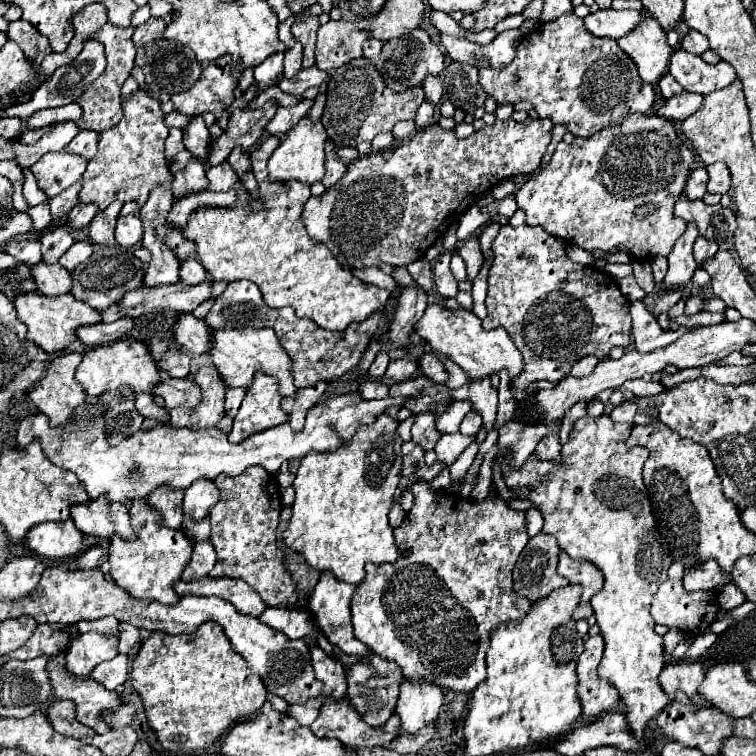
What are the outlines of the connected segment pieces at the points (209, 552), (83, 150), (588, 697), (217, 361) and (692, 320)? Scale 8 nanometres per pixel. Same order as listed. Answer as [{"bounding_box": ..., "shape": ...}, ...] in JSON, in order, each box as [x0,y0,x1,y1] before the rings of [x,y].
[{"bounding_box":[181,540,217,582],"shape":[[[209,540],[197,542],[193,556],[189,560],[189,566],[185,568],[185,574],[181,576],[181,580],[191,582],[191,580],[197,580],[197,578],[203,578],[213,570],[215,564],[217,564],[217,554],[215,554],[215,548],[211,546],[211,542]]]},{"bounding_box":[65,130,99,158],"shape":[[[81,130],[73,142],[65,148],[67,152],[73,152],[73,154],[81,154],[85,158],[91,158],[95,152],[97,152],[97,142],[99,142],[99,132],[93,132],[93,130]]]},{"bounding_box":[577,636,619,718],"shape":[[[601,636],[587,638],[585,650],[577,660],[577,696],[581,704],[581,716],[591,718],[599,716],[603,712],[609,712],[617,706],[619,694],[613,690],[613,686],[607,686],[607,682],[601,682],[597,678],[597,666],[601,662],[601,650],[603,650]]]},{"bounding_box":[209,328,297,398],"shape":[[[225,328],[225,330],[215,330],[213,338],[215,338],[215,342],[213,342],[213,350],[209,354],[211,354],[213,364],[217,366],[221,378],[229,386],[249,388],[253,384],[253,374],[259,370],[263,374],[277,378],[281,396],[293,398],[297,394],[297,386],[295,386],[293,374],[291,374],[293,360],[289,358],[289,354],[285,350],[281,350],[273,328],[243,328],[241,332],[235,332],[233,328]]]},{"bounding_box":[675,311,724,329],"shape":[[[702,311],[693,316],[682,315],[676,318],[675,321],[679,321],[679,325],[685,326],[688,329],[699,326],[711,326],[723,322],[724,313]]]}]

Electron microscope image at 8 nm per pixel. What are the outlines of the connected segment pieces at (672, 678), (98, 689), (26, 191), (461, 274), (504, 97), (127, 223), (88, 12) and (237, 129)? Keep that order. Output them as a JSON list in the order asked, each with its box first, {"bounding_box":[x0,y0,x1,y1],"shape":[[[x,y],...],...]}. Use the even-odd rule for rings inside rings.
[{"bounding_box":[659,662,715,708],"shape":[[[675,662],[667,664],[659,674],[659,684],[663,692],[669,696],[669,702],[675,700],[677,692],[683,692],[689,702],[697,708],[715,708],[707,698],[699,694],[699,686],[705,678],[705,672],[699,662]]]},{"bounding_box":[47,660,123,734],"shape":[[[49,660],[47,670],[53,682],[53,694],[63,700],[73,700],[77,706],[77,720],[93,728],[97,734],[105,734],[109,730],[105,708],[121,708],[123,696],[115,690],[107,690],[103,684],[93,682],[87,676],[67,672],[67,668],[57,660]]]},{"bounding_box":[23,168,49,206],"shape":[[[23,168],[25,170],[25,184],[23,184],[23,198],[27,202],[27,206],[37,206],[37,204],[45,204],[49,202],[49,198],[45,196],[45,192],[41,188],[37,188],[37,182],[31,174],[29,168]]]},{"bounding_box":[451,252,467,282],"shape":[[[457,252],[451,258],[451,272],[453,272],[453,276],[455,276],[457,282],[463,282],[467,278],[467,274],[465,274],[465,262],[463,262],[463,258]]]},{"bounding_box":[477,14,655,136],"shape":[[[565,14],[565,18],[557,18],[557,22],[541,22],[535,30],[523,36],[521,44],[517,46],[517,56],[511,64],[497,70],[489,66],[487,60],[477,62],[479,70],[479,84],[483,86],[487,98],[493,98],[497,104],[517,104],[517,102],[531,102],[535,112],[541,118],[549,118],[553,124],[563,124],[575,136],[591,136],[607,126],[621,124],[635,112],[647,114],[655,104],[655,90],[651,84],[641,82],[637,74],[637,66],[633,60],[623,54],[613,38],[597,38],[589,34],[583,26],[583,20],[575,14]]]},{"bounding_box":[115,216,143,246],"shape":[[[121,216],[117,218],[117,228],[115,228],[115,242],[119,246],[135,246],[141,240],[143,226],[139,216]]]},{"bounding_box":[47,4,107,80],"shape":[[[89,4],[85,6],[85,10],[81,10],[75,18],[73,18],[73,28],[75,28],[75,36],[73,40],[69,42],[67,50],[63,54],[57,54],[57,52],[51,52],[47,54],[47,78],[49,80],[53,76],[53,72],[59,68],[59,66],[65,66],[69,62],[73,62],[81,48],[83,48],[83,42],[87,38],[91,38],[103,24],[107,22],[105,18],[105,8],[101,4]]]},{"bounding_box":[209,100,279,164],"shape":[[[269,100],[265,108],[259,110],[233,110],[229,118],[229,128],[223,132],[215,148],[209,154],[209,164],[221,164],[231,154],[231,148],[241,146],[243,150],[251,150],[255,144],[261,142],[261,138],[267,134],[267,124],[275,116],[279,104],[275,100]]]}]

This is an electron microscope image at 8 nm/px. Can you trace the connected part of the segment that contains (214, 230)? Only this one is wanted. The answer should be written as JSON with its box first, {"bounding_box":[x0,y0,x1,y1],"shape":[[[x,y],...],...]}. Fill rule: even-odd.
{"bounding_box":[185,182,389,332],"shape":[[[263,182],[261,196],[265,198],[265,210],[251,212],[243,198],[243,186],[239,186],[241,206],[239,210],[225,210],[225,208],[209,208],[199,210],[189,218],[185,228],[185,236],[195,240],[197,244],[197,260],[209,272],[209,276],[217,282],[235,282],[235,280],[251,280],[259,286],[263,300],[269,308],[283,308],[291,306],[299,318],[313,320],[319,328],[343,332],[351,322],[363,322],[371,314],[379,312],[385,306],[389,294],[377,286],[369,286],[355,278],[351,270],[345,270],[333,260],[333,254],[325,250],[319,242],[307,238],[305,226],[301,222],[301,212],[307,196],[311,196],[309,186],[301,182]]]}

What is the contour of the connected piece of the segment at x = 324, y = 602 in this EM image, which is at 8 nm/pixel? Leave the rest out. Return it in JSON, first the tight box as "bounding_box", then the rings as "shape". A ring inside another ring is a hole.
{"bounding_box":[311,574,369,658],"shape":[[[323,574],[311,594],[311,610],[317,618],[317,624],[321,626],[325,638],[333,644],[333,646],[339,646],[345,654],[349,656],[357,656],[357,658],[365,658],[369,654],[369,648],[359,642],[353,634],[353,626],[351,626],[351,596],[355,592],[355,586],[353,584],[345,584],[345,582],[337,582],[337,578],[333,578],[333,574]]]}

